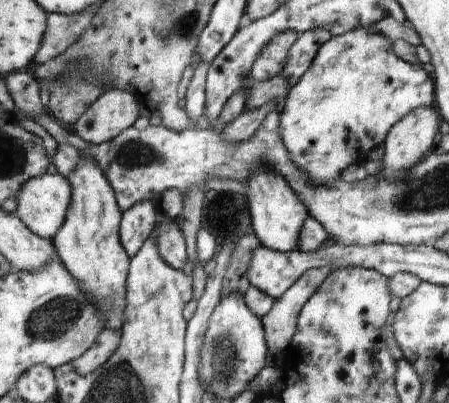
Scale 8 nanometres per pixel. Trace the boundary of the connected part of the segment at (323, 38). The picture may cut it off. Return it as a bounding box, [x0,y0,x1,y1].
[281,29,332,88]

